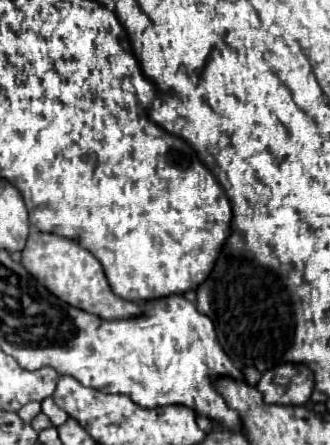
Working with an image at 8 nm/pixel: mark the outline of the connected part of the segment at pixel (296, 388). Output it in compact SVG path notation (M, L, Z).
M285 363L265 371L257 389L263 393L265 403L303 405L309 401L313 385L313 371L307 365Z

